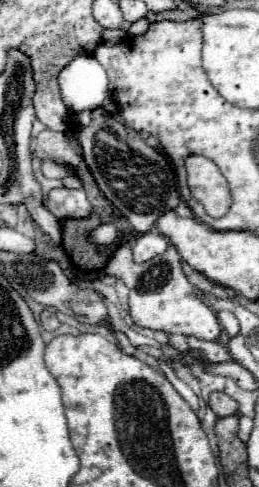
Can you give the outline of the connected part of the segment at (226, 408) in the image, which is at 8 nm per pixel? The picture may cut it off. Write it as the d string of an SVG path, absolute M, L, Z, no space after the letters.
M213 392L211 398L209 398L209 406L211 406L211 410L213 410L219 418L237 414L237 410L239 410L237 400L233 400L231 396L227 396L225 392Z

